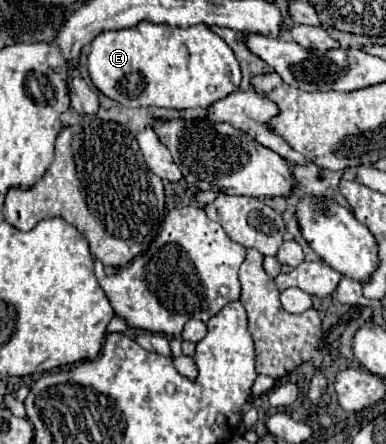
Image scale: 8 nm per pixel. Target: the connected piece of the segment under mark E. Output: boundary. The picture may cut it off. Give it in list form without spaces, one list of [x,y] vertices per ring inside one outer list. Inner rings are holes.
[[[141,21],[135,27],[119,29],[119,31],[103,31],[91,43],[89,53],[89,75],[93,85],[113,101],[125,107],[167,107],[167,109],[191,109],[201,107],[207,109],[213,101],[227,97],[229,93],[239,89],[241,69],[231,51],[231,47],[213,33],[207,25],[191,25],[191,27],[171,27],[171,25],[155,25],[149,21]]]

